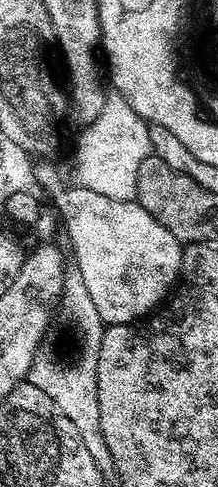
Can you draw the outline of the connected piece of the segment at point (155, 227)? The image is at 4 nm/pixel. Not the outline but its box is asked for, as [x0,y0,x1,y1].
[42,164,182,326]

